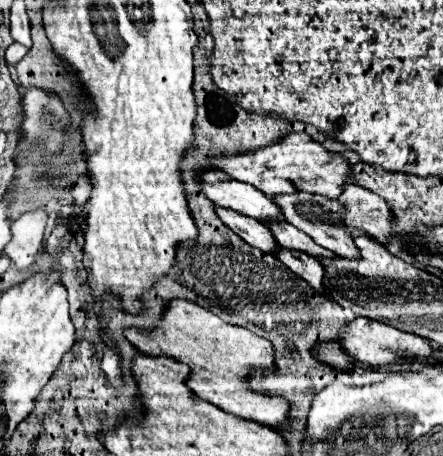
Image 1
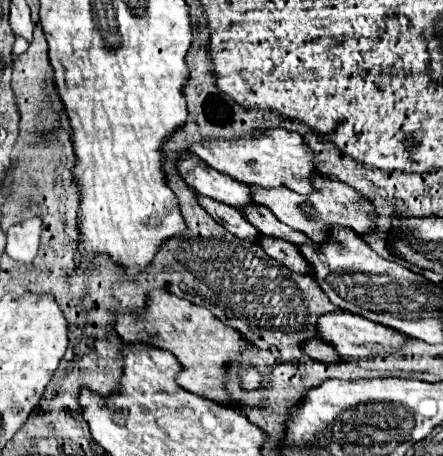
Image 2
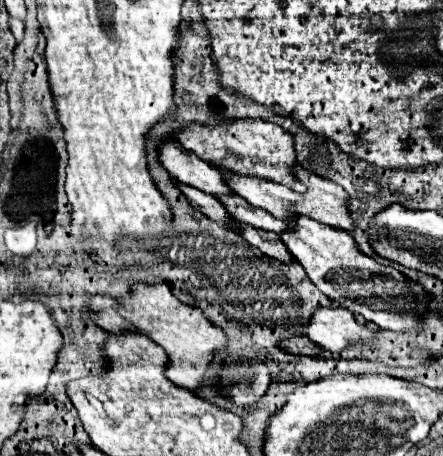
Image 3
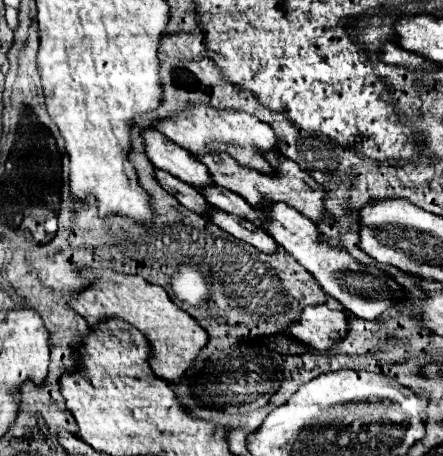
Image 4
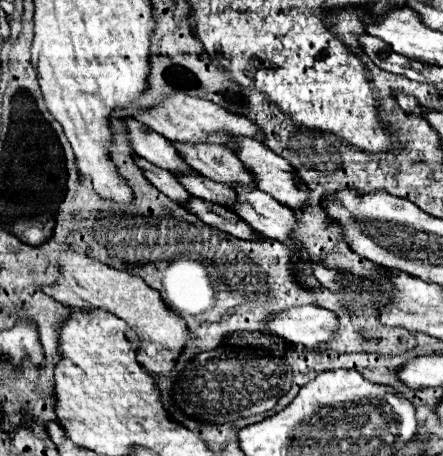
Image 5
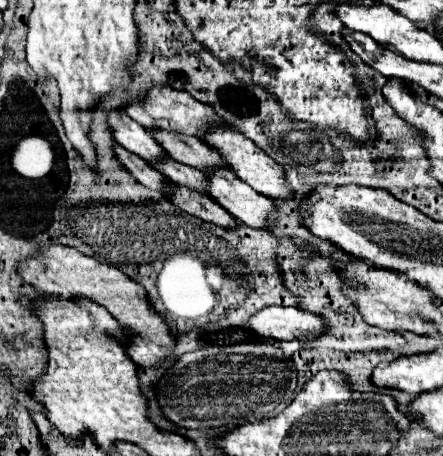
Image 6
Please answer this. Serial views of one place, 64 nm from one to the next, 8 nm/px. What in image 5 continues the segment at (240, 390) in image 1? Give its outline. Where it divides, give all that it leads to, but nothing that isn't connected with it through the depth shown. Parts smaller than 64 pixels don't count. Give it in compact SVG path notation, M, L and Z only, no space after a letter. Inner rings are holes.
M72 252L62 254L60 266L62 266L62 276L54 286L46 286L44 292L52 294L60 304L70 308L80 308L80 310L104 308L110 314L122 318L132 328L136 328L142 340L140 364L144 364L144 370L150 374L164 374L164 376L172 374L172 368L176 366L178 358L182 356L186 346L196 340L196 336L190 332L186 320L164 304L158 290L150 288L140 276L100 264L98 260L88 258L86 254L72 254Z

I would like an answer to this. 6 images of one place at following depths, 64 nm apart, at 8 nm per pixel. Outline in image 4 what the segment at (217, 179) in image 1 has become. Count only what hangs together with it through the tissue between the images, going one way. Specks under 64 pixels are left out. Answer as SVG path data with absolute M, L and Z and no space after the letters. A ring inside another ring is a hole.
M146 130L144 142L146 142L146 154L156 168L170 172L172 176L194 188L216 186L212 174L196 156L192 156L188 150L174 144L172 140L168 140L158 130Z

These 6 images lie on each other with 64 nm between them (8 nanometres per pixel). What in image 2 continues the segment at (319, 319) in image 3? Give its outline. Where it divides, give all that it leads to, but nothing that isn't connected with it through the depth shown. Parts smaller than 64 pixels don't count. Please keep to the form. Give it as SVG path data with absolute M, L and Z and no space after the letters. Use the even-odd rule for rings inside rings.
M328 312L324 316L320 316L318 320L318 332L320 336L334 344L334 348L338 350L340 356L358 356L358 358L366 358L366 356L376 356L376 354L384 354L384 352L394 352L404 348L404 344L408 342L408 336L402 332L396 332L394 328L376 324L372 320L366 320L364 316L352 314L352 312Z

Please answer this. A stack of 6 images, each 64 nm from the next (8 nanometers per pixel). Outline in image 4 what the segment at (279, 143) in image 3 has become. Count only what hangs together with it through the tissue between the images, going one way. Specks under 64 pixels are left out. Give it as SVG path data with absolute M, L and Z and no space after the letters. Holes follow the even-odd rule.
M190 108L184 112L184 116L176 116L172 120L164 120L156 124L156 130L160 130L166 138L176 142L178 146L186 148L194 156L214 154L214 152L228 152L242 168L258 170L268 176L276 176L278 172L270 166L266 160L268 152L274 152L276 156L282 156L278 146L278 136L272 130L270 124L260 122L258 118L244 114L244 112L216 112L214 108Z

